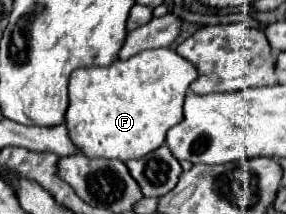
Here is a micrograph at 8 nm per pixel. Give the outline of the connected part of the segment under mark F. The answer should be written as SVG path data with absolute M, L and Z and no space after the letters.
M173 48L143 50L129 60L115 60L111 66L79 68L69 80L69 108L65 122L71 140L87 158L117 158L127 162L131 158L143 158L165 142L169 128L183 118L183 100L189 94L189 84L197 80L199 70L189 60L177 56Z

